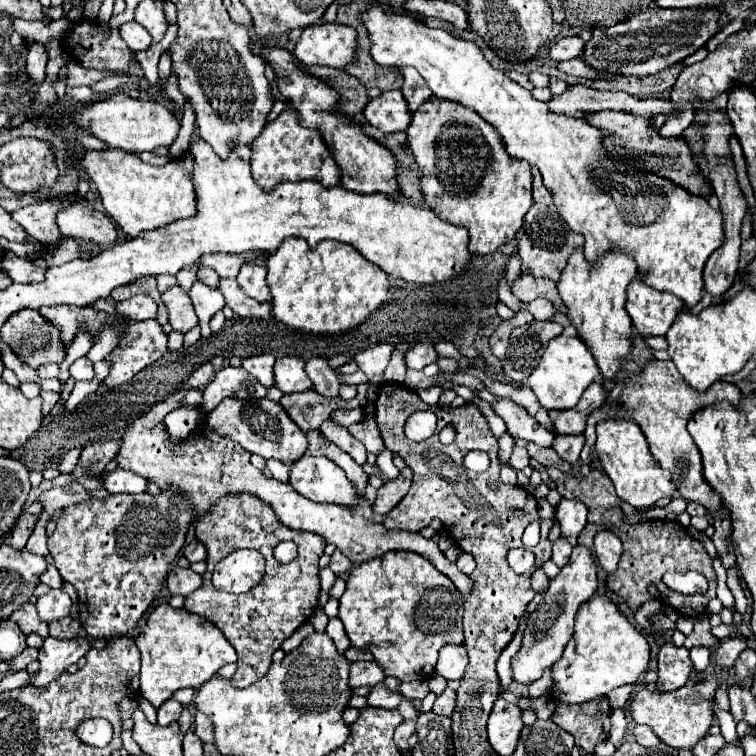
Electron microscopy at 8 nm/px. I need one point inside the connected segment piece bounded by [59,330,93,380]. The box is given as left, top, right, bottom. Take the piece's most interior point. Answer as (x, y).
(82, 343)

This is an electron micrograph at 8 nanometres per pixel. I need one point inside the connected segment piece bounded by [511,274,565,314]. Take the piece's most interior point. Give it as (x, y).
(527, 288)

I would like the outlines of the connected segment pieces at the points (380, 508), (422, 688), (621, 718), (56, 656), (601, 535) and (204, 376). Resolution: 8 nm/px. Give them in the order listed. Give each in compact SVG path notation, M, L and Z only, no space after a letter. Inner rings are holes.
M405 468L405 470L399 474L399 478L385 482L385 484L377 490L377 498L375 498L375 504L373 504L373 512L383 514L383 516L389 514L389 512L403 500L403 496L409 492L409 488L411 488L411 478L413 478L411 470Z
M403 682L399 692L405 698L425 698L429 692L429 686L427 686L427 682Z
M615 709L611 712L611 730L609 734L609 740L619 747L624 739L627 729L626 714L623 709Z
M45 638L41 648L41 668L35 674L29 674L31 686L43 688L49 682L57 680L61 672L75 664L81 656L85 656L89 650L89 642L85 638L73 638L73 640L57 640L57 638Z
M601 530L595 534L595 556L607 574L613 574L617 570L621 552L623 552L621 540L613 532Z
M209 360L209 362L201 364L201 366L189 376L189 386L191 386L191 388L197 388L197 390L203 390L213 376L215 376L215 368L213 368L213 364L211 364L211 360Z

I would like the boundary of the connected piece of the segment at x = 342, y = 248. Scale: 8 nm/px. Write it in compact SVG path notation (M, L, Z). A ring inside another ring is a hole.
M287 238L275 254L267 260L267 284L273 296L273 316L293 330L313 334L339 334L357 328L369 314L373 314L387 298L391 280L387 272L365 260L353 246L335 240L323 240L313 250L301 238Z

